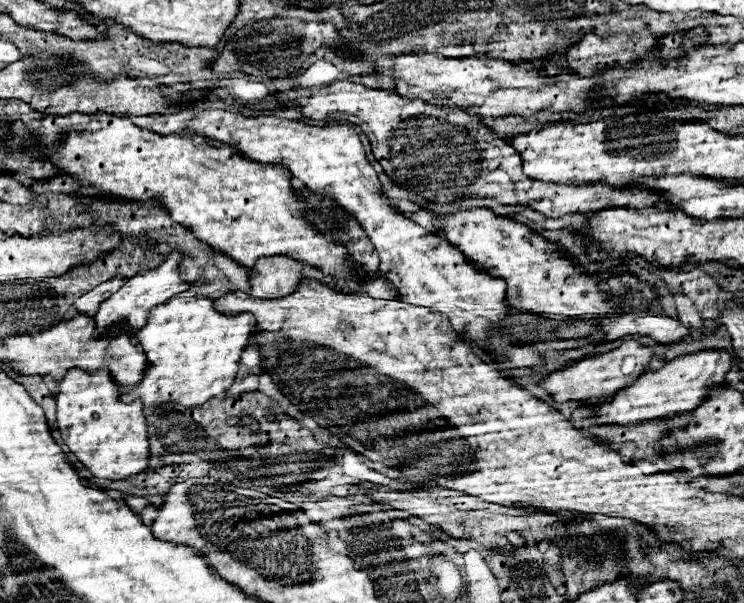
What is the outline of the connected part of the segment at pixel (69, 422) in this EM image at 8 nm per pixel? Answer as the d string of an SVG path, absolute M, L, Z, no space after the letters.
M69 368L63 380L59 380L59 394L55 400L61 438L93 476L121 480L147 468L149 442L143 404L141 400L123 402L121 386L113 380L109 370L85 372L81 368Z

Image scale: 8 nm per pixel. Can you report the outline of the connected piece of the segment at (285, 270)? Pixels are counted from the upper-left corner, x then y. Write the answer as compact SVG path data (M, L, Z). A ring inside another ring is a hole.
M269 256L259 258L253 266L251 274L251 296L263 300L277 300L291 296L297 290L297 282L301 282L305 264L293 260L289 256ZM261 288L261 290L255 290Z

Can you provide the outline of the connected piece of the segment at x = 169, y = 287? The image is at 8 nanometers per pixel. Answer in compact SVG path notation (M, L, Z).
M173 250L161 266L157 266L153 270L141 270L135 276L127 278L125 286L119 292L115 292L113 296L109 296L109 300L105 300L99 306L99 312L95 314L95 324L97 324L95 332L105 334L109 326L123 324L123 322L129 324L133 330L139 330L147 322L147 316L155 306L169 302L173 296L177 296L183 290L189 290L191 284L181 280L181 270L179 270L181 260L183 260L183 252Z

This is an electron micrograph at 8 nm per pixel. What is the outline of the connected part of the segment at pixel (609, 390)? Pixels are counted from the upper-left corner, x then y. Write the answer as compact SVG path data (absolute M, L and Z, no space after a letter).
M629 338L629 340L623 340L621 346L611 350L611 352L583 358L583 360L567 366L563 370L557 370L557 372L549 374L541 382L541 386L557 402L567 402L567 400L581 400L581 402L603 400L605 396L613 396L621 388L627 388L629 384L633 384L639 378L639 374L647 370L651 358L653 358L653 350L649 346L643 346L637 340Z

